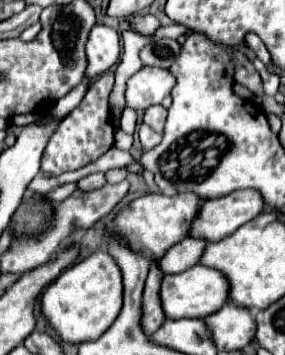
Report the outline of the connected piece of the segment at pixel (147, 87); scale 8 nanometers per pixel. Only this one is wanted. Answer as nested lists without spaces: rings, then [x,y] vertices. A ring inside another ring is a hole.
[[[142,68],[128,80],[126,106],[134,110],[144,110],[154,104],[162,104],[174,84],[176,80],[172,72],[162,68]]]

